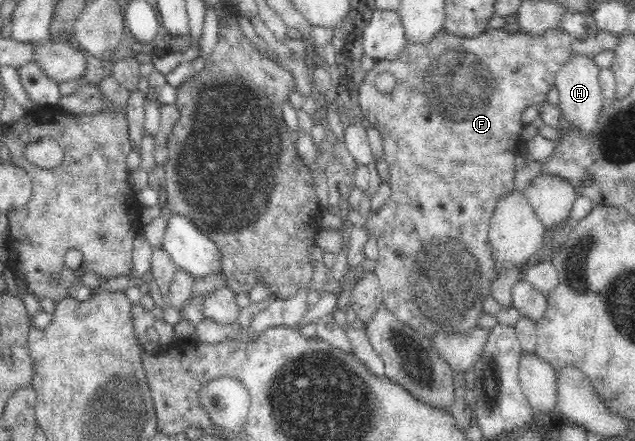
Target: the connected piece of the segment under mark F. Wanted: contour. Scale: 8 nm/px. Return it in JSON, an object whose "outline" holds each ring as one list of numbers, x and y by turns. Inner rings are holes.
{"outline":[[492,28,472,38,462,38,444,29,439,30,430,40,425,43,407,40,399,55,392,60,379,60,373,68,365,74,360,85,359,106,363,110,364,122,379,131,383,143,382,159,389,166,389,179,387,183,391,187,391,197,387,203,378,209,371,217,371,222,365,223,367,234,375,238,378,246,378,258,374,272,378,277,383,299,382,304,397,318,406,323,415,331,424,334,431,340,433,333,441,327,444,333,463,333,469,329,477,328,477,321,484,314,482,310,483,299,492,295,491,283,504,273,495,270,495,258,488,239,488,230,491,217,495,213,501,199,505,199,511,191,515,190,514,179,516,178,515,158,518,153,521,130,525,124,521,115,528,107,537,107,544,102,547,92,554,86,554,81,560,67,575,55,571,54,571,43,574,37,549,29,542,34,533,35,521,31,510,32,503,28],[381,73,391,73,395,77,395,85,390,93,381,92,375,87,375,78]]}

